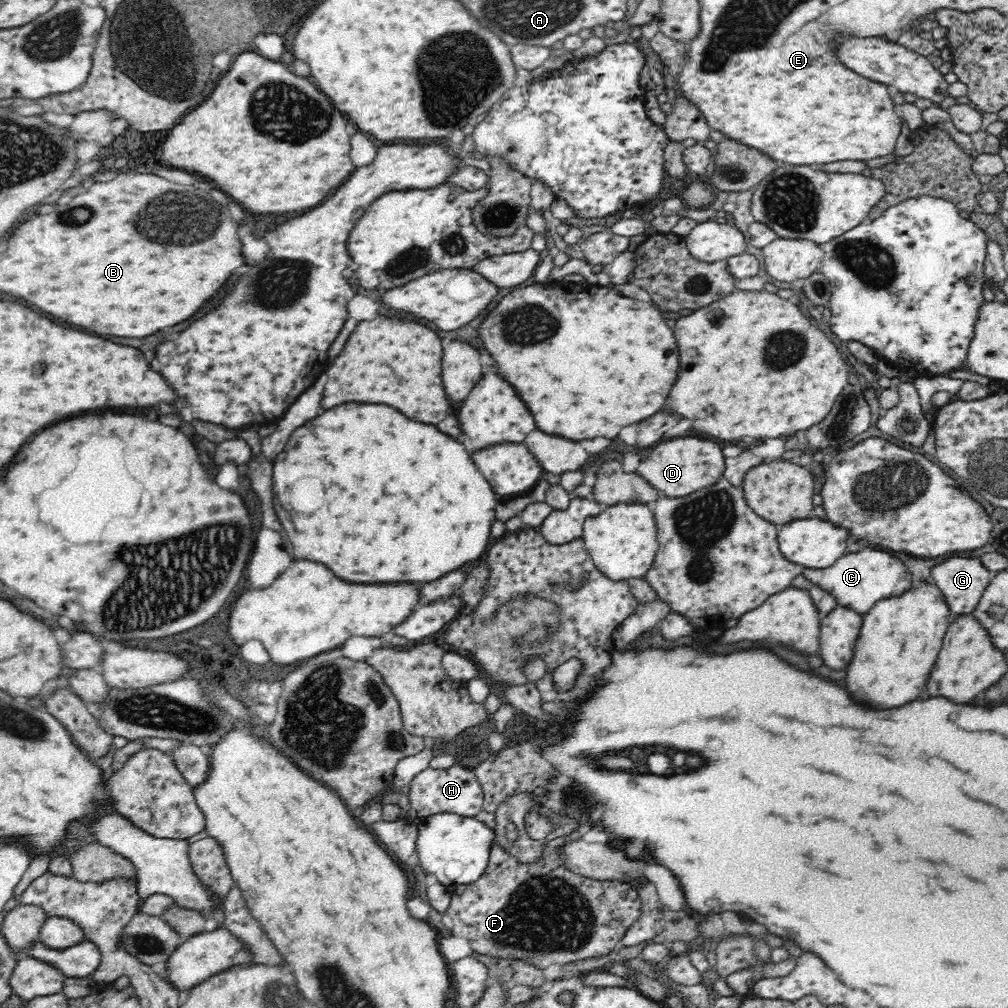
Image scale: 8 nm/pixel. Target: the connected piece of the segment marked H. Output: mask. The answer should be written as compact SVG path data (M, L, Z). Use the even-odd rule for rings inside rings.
M461 762L453 764L452 768L446 768L446 770L432 770L432 768L428 768L421 774L418 774L410 782L409 786L409 806L422 818L442 812L473 817L482 810L482 806L484 805L484 794L475 773Z

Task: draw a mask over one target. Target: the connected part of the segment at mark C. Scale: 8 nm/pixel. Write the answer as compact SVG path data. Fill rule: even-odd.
M872 546L860 548L856 552L849 551L828 568L805 568L802 575L831 594L837 600L837 604L862 615L865 615L878 600L885 599L886 596L900 596L912 584L912 575L898 554L888 554Z

